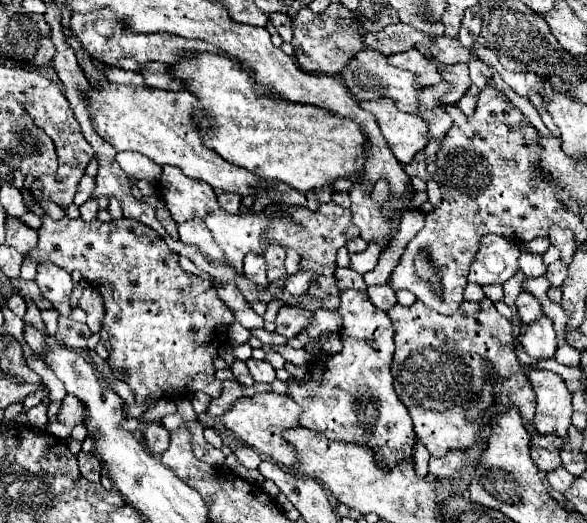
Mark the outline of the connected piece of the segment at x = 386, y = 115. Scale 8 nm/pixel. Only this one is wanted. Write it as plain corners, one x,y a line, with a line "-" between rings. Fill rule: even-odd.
389,98
361,102
361,108
377,116
379,128
401,164
409,164
413,156
427,144
427,122
413,114
403,114

